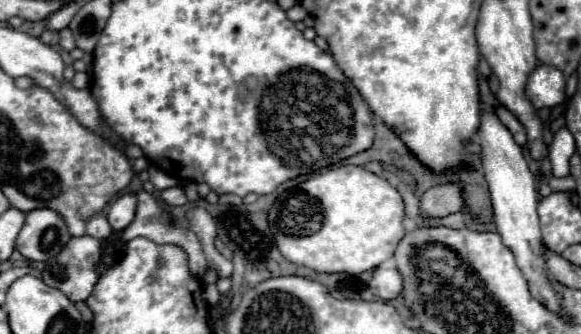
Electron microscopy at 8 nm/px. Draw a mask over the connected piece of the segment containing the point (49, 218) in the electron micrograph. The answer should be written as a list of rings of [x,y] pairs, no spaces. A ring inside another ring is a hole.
[[[34,209],[26,213],[26,223],[16,239],[16,247],[26,259],[44,263],[58,255],[70,239],[72,235],[58,211]]]

